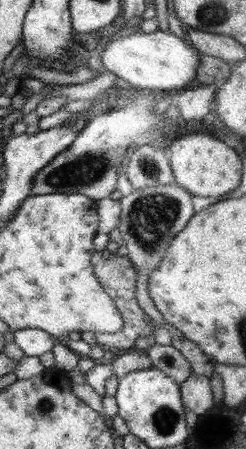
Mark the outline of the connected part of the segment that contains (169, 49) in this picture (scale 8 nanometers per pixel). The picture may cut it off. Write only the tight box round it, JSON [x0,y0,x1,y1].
[101,30,199,89]

